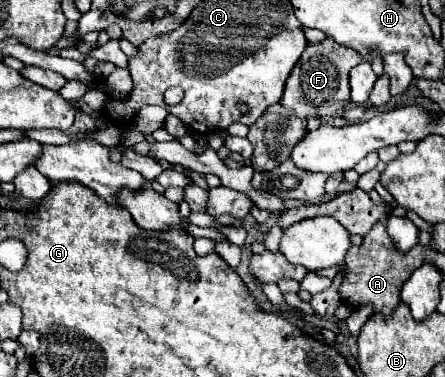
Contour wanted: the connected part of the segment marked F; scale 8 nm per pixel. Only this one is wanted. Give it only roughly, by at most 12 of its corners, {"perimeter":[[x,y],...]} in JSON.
{"perimeter":[[328,37],[308,45],[280,105],[300,119],[342,115],[360,59]]}

